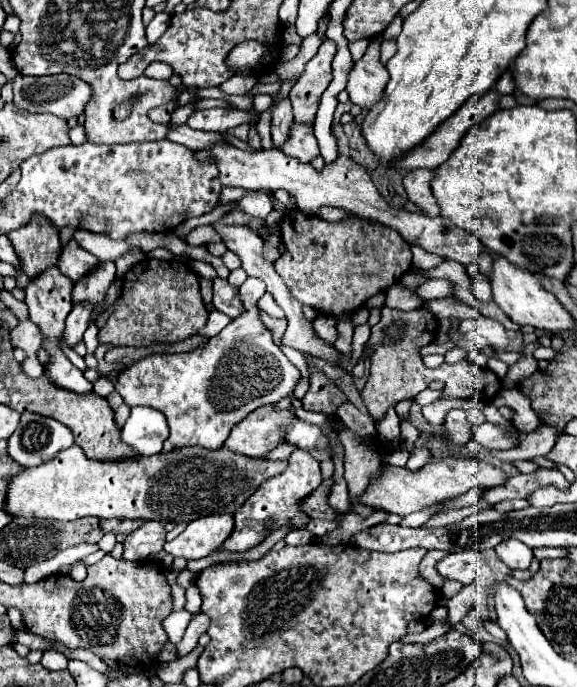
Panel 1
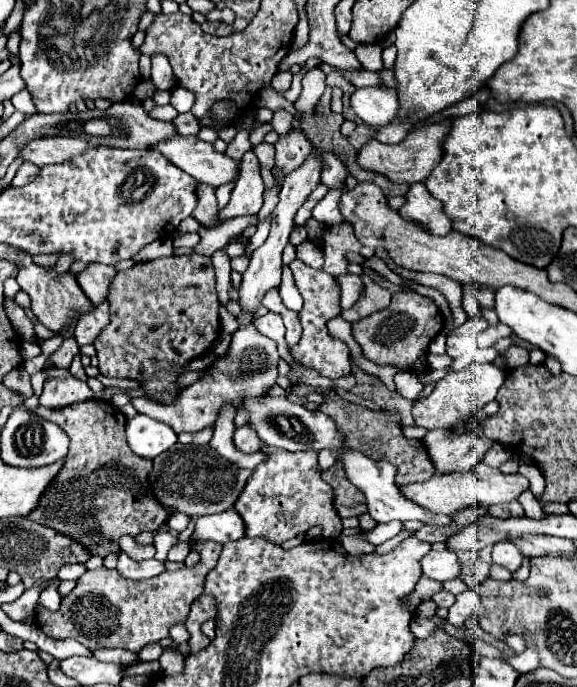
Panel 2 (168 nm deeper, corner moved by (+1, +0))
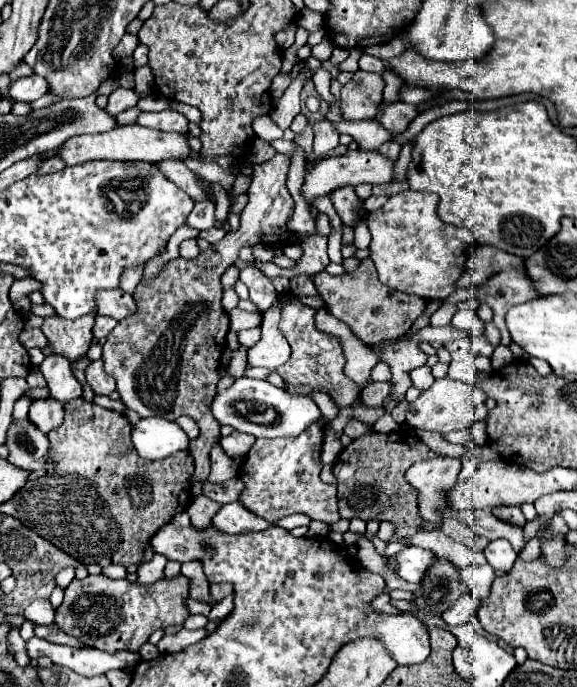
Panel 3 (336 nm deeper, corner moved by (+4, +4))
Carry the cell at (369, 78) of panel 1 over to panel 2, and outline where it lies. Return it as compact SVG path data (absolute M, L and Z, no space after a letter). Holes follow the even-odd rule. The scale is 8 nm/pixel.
M362 87L352 93L354 113L372 127L382 127L398 115L398 93L388 87Z

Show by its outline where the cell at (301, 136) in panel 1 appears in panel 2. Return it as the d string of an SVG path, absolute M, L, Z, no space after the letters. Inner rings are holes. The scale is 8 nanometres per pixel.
M322 151L322 159L324 159L324 169L322 169L322 177L324 177L324 185L328 189L336 189L336 187L342 187L344 189L344 181L346 181L346 167L342 165L342 161L328 153L328 151Z

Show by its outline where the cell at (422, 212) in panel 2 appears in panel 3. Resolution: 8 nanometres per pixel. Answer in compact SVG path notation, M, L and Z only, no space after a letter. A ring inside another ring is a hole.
M403 191L367 215L373 235L369 245L371 259L381 283L401 293L413 293L425 299L447 299L455 291L457 279L465 273L475 239L467 229L445 225L437 215L439 197L423 191Z

